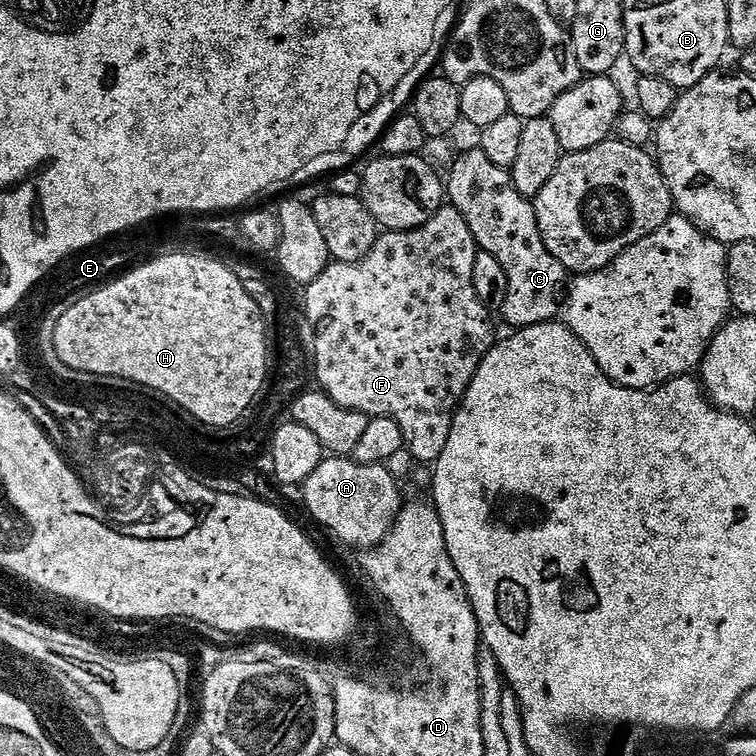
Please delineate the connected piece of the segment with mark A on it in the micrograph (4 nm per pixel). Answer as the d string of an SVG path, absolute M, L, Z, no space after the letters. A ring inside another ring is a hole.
M329 455L302 485L309 514L320 524L333 520L345 528L340 536L342 543L353 544L359 550L375 548L388 537L402 507L400 488L388 470L383 464L357 464L346 456Z

